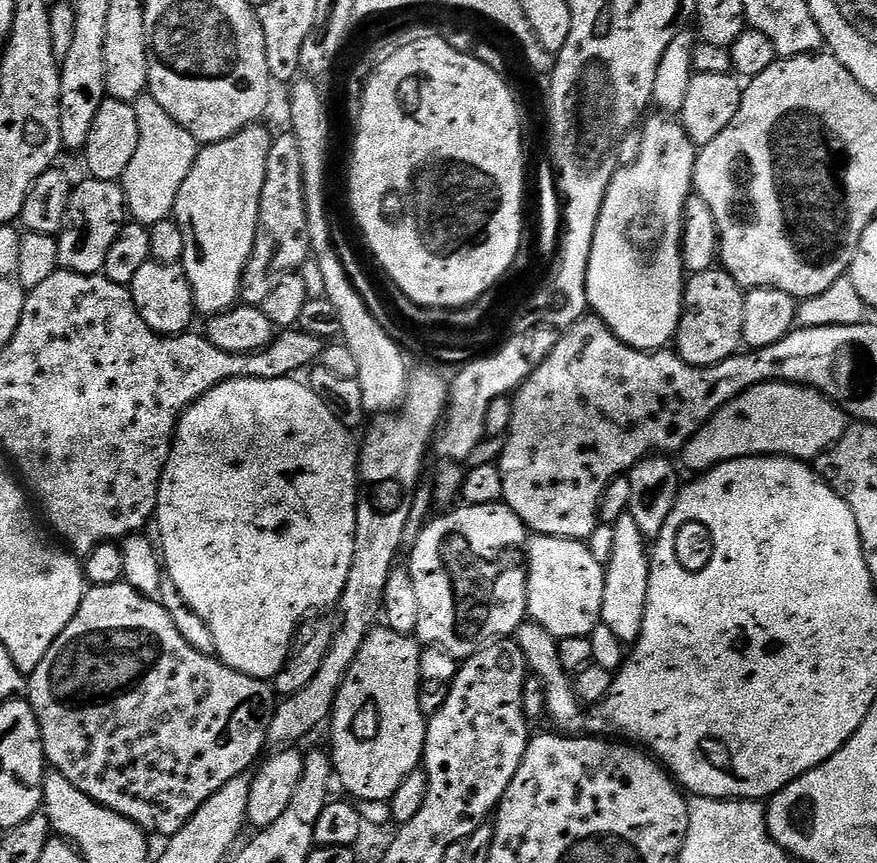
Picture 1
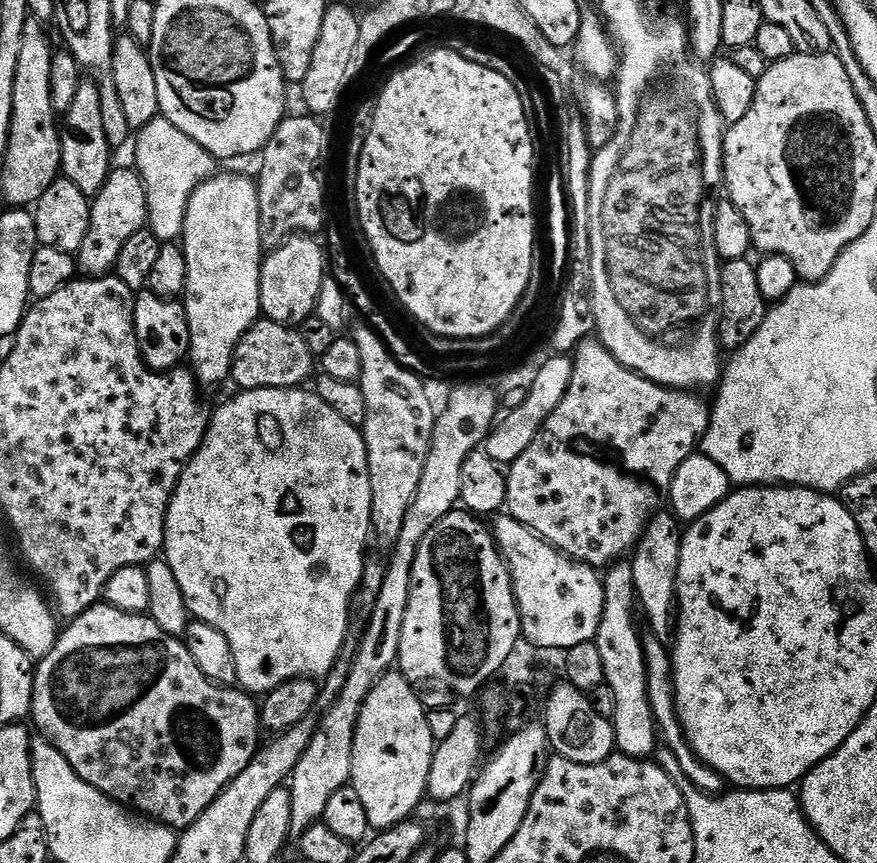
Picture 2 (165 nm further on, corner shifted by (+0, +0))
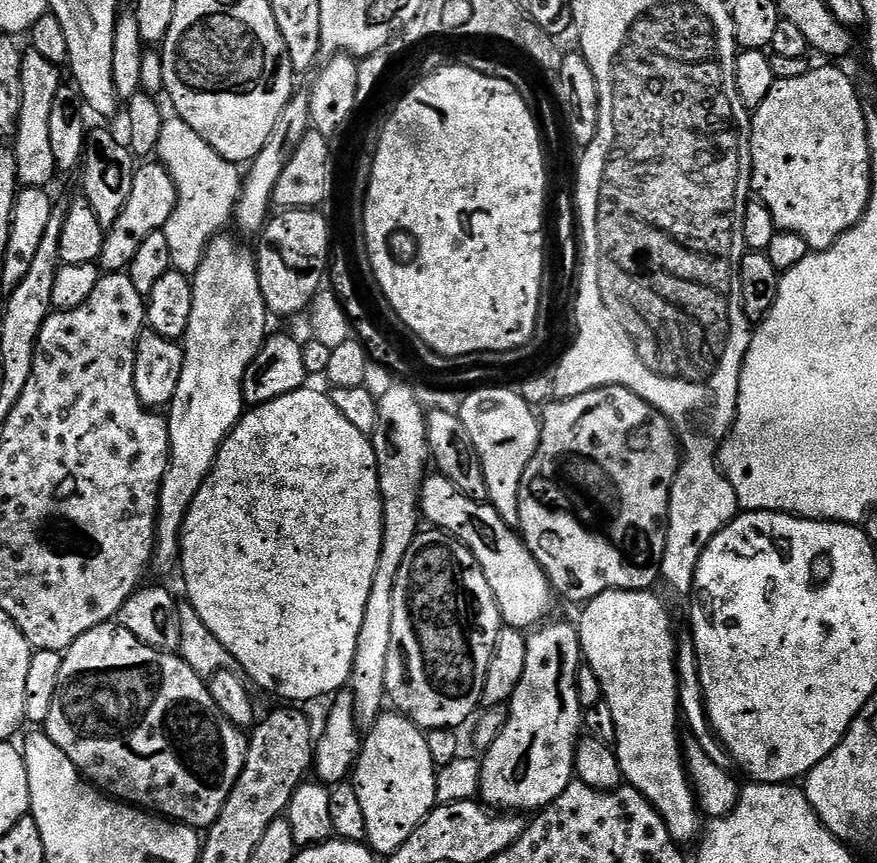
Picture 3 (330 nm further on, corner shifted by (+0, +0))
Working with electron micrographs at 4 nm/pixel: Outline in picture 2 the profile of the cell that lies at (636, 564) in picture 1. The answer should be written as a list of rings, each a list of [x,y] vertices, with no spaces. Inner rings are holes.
[[[648,634],[643,637],[644,661],[647,666],[647,698],[650,702],[652,717],[655,718],[657,731],[663,745],[671,750],[678,758],[678,764],[682,768],[683,776],[691,782],[694,787],[708,795],[719,795],[726,788],[724,777],[720,776],[712,767],[706,766],[693,752],[685,738],[684,728],[677,717],[676,696],[672,684],[671,653],[667,645],[661,643],[655,636]]]

